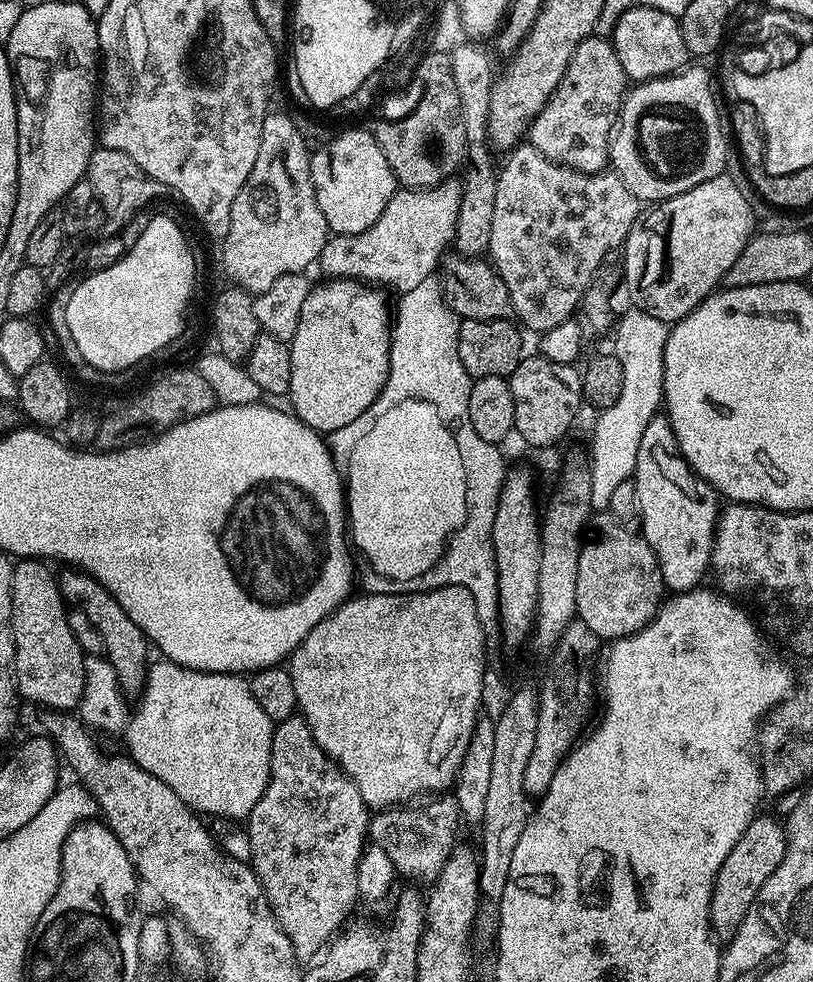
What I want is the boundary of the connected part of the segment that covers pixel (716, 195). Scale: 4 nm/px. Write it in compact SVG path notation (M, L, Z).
M723 175L718 178L710 178L710 182L702 182L674 198L659 201L655 206L649 207L652 209L649 212L647 209L640 219L633 224L622 245L622 253L624 252L624 280L628 283L628 288L632 291L633 298L636 299L634 300L635 307L640 308L656 319L660 319L667 326L671 326L676 321L686 318L686 314L693 312L705 298L717 291L721 287L722 281L727 277L730 266L734 266L734 262L738 262L738 254L742 254L742 250L754 235L754 229L752 229L752 203L753 201L749 197L743 195L734 186L729 176Z

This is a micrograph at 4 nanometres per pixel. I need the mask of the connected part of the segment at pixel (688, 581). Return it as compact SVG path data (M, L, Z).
M658 414L650 426L646 426L642 442L638 442L634 479L638 486L640 507L638 528L650 550L654 550L654 558L658 558L665 589L679 594L701 587L704 575L710 572L716 521L720 519L722 500L715 488L698 483L692 467L680 453L667 415Z

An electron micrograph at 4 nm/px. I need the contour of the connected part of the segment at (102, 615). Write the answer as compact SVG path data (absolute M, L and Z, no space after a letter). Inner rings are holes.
M64 566L61 569L58 572L58 583L65 601L75 606L82 614L86 614L86 618L90 618L93 626L98 626L98 634L102 634L104 643L103 655L117 672L118 682L124 692L139 693L143 689L146 669L150 663L148 657L150 645L144 637L144 631L134 626L130 614L126 614L126 610L118 606L118 598L114 598L114 594L110 594L110 590L106 590L106 586L102 586L90 574L71 566Z

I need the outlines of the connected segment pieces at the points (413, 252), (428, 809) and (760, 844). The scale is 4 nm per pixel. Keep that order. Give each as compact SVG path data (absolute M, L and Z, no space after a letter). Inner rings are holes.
M449 178L443 184L435 184L432 188L401 187L390 198L390 202L386 202L386 210L382 210L378 222L374 222L374 226L362 230L362 234L333 235L329 238L320 255L318 268L321 268L328 275L325 277L328 278L367 282L372 286L389 284L390 287L397 288L397 293L400 294L414 290L414 286L426 282L426 278L441 267L442 261L453 243L461 195L462 184L456 178Z
M437 795L429 799L432 800L429 804L416 802L411 806L385 808L369 819L368 835L371 843L386 850L397 873L403 879L405 876L408 882L431 885L438 874L442 874L442 866L446 866L450 854L458 846L456 835L460 832L460 800L456 796L448 795Z
M760 814L750 822L750 826L746 826L734 850L730 850L730 854L726 856L726 862L722 862L712 891L712 905L710 906L712 930L721 941L731 940L738 926L746 918L750 906L755 902L758 890L762 890L766 878L774 874L774 870L782 862L787 849L788 834L785 825L781 821L779 824L774 817Z

